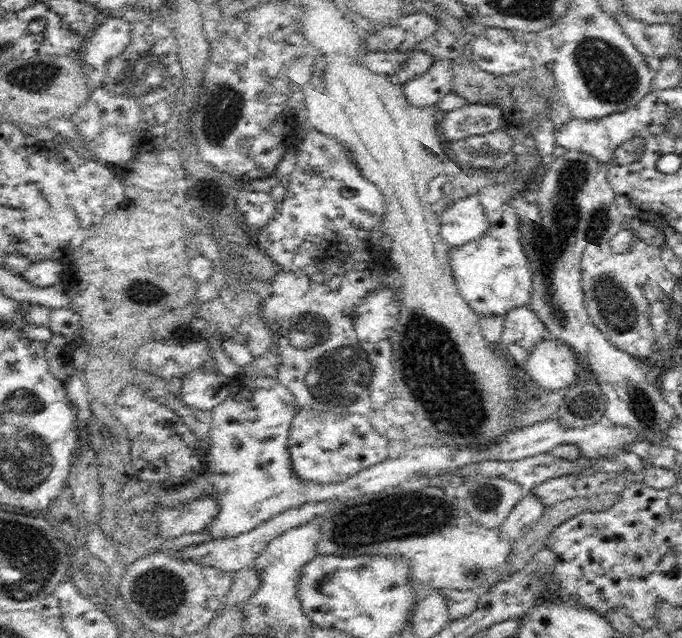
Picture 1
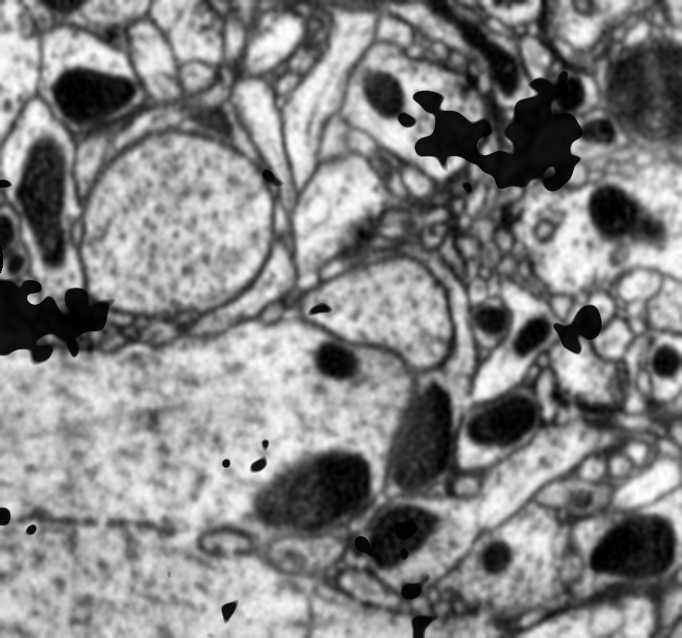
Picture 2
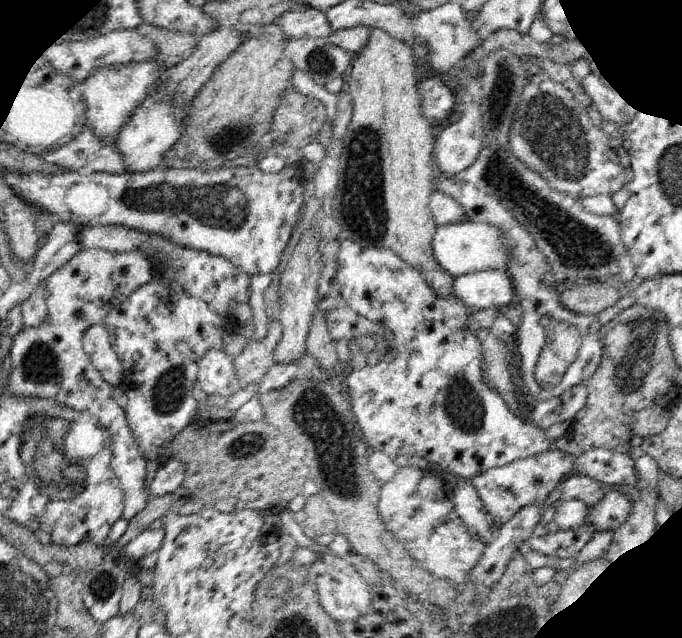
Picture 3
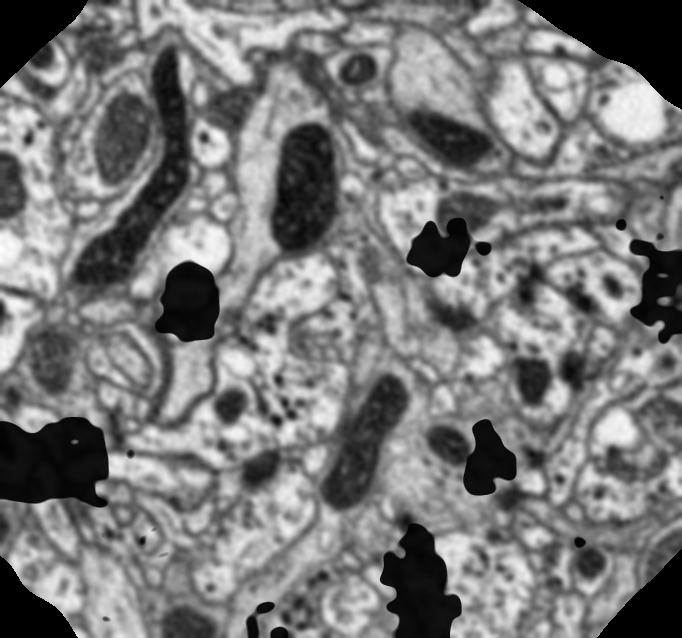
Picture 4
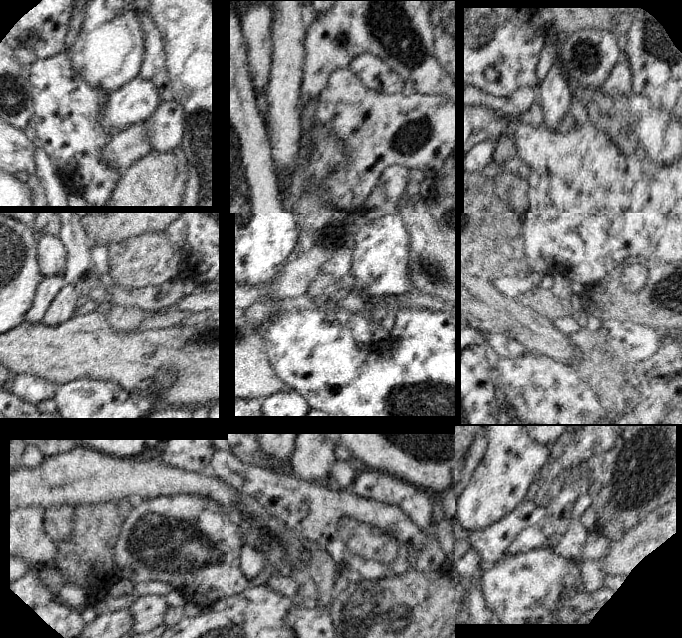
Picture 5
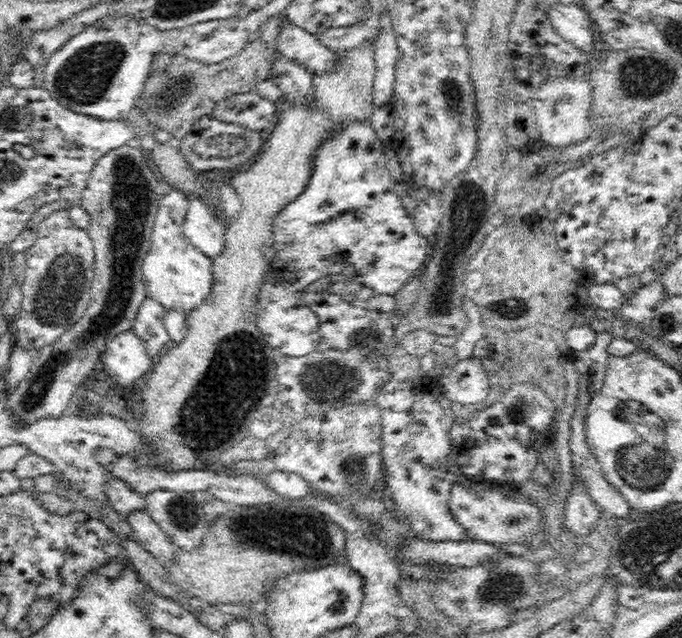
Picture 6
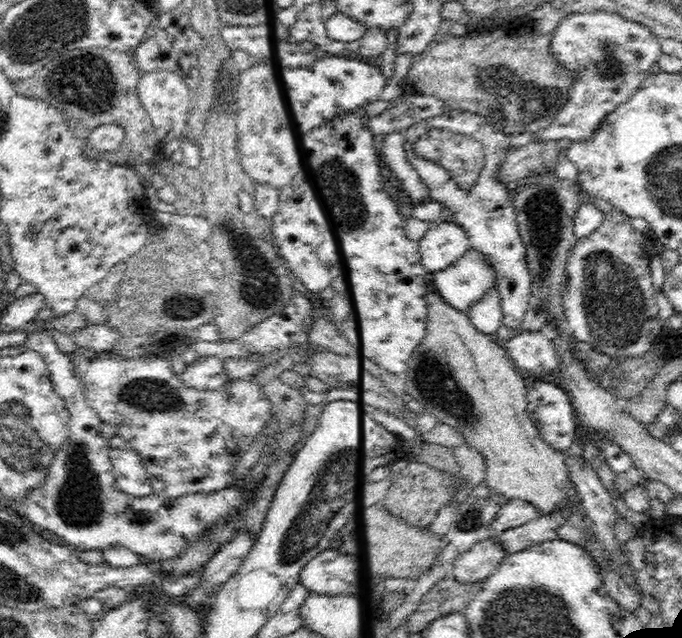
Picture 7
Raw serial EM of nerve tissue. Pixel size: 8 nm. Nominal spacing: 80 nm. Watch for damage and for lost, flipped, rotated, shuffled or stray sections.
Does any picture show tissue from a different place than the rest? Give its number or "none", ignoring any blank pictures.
2

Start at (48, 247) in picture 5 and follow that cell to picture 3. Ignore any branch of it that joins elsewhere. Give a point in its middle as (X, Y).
(306, 23)

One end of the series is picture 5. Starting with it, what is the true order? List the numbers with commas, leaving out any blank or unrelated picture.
5, 7, 3, 4, 6, 1

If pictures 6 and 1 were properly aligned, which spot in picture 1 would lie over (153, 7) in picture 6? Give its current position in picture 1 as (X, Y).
(553, 9)

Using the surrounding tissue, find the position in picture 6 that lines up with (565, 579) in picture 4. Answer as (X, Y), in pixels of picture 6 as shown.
(661, 293)

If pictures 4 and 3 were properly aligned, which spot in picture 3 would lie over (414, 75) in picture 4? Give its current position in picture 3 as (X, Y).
(274, 71)

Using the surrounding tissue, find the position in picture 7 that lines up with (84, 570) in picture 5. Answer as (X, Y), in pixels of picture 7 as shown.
(674, 360)

